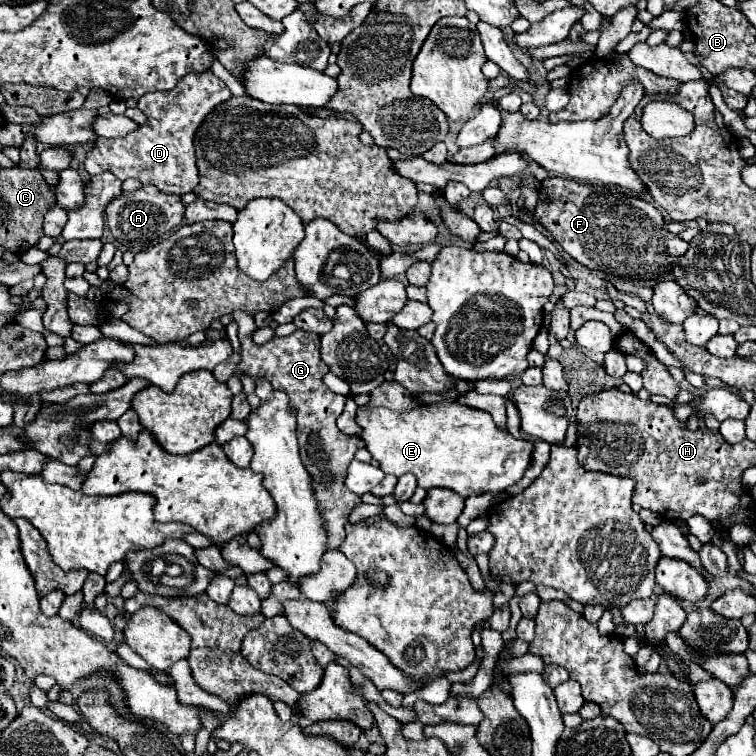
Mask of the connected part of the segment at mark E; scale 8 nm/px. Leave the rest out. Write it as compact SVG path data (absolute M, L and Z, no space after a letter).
M441 401L431 405L421 405L411 411L391 411L387 407L357 407L355 421L361 427L359 437L365 441L365 449L379 461L383 473L387 475L403 475L413 473L417 477L417 485L423 489L445 487L461 497L471 497L479 493L501 493L513 483L517 483L529 467L533 443L515 439L513 435L505 435L495 427L493 417L487 411L479 411L457 401Z

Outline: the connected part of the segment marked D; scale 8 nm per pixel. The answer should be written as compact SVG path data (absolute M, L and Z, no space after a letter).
M211 71L185 75L173 91L143 95L137 107L145 113L147 121L125 137L97 139L95 147L87 153L85 171L89 175L111 171L121 181L133 177L139 179L143 185L155 185L157 189L173 195L185 195L193 191L199 181L193 135L201 125L201 119L205 119L205 115L217 103L223 103L229 97L231 91L227 89L227 85Z

